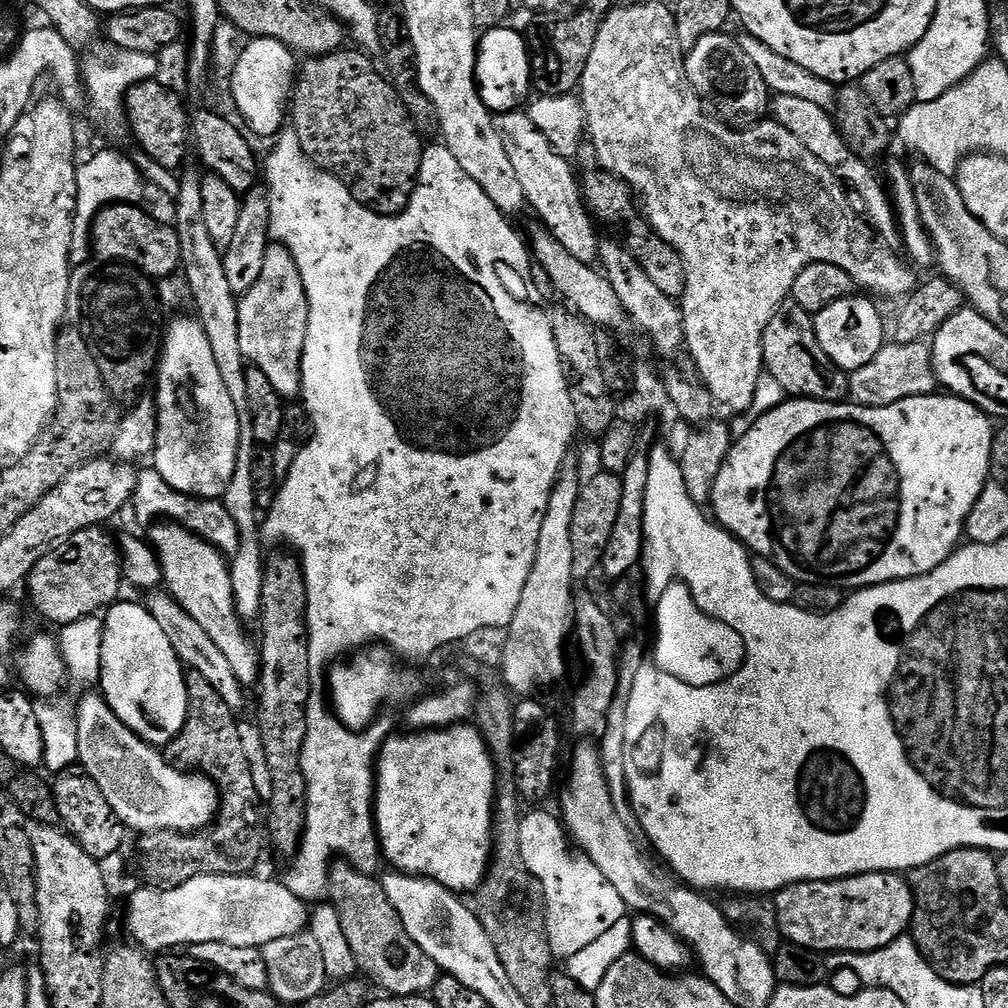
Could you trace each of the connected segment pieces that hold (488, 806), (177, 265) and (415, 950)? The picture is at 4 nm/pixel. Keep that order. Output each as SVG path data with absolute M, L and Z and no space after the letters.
M468 722L452 724L449 728L408 730L405 733L405 736L389 735L380 745L380 754L374 769L374 819L383 859L387 863L389 860L395 871L404 872L407 876L425 876L457 894L475 893L488 875L489 865L493 861L493 808L496 802L497 772L491 751L480 729Z
M110 204L103 208L94 218L92 223L92 234L90 237L90 252L94 257L104 260L103 262L119 262L130 264L138 271L151 276L153 281L161 282L167 276L172 276L175 272L181 271L182 248L179 246L179 236L175 227L171 223L159 224L148 212L143 212L140 204Z
M347 862L333 863L328 870L328 895L342 922L342 934L354 950L356 967L373 985L385 988L388 996L419 996L431 993L442 973L440 967L406 934L398 910L386 898L383 883L375 875L359 872Z

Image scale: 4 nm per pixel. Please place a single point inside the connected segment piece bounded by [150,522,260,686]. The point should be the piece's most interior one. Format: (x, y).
(197, 574)

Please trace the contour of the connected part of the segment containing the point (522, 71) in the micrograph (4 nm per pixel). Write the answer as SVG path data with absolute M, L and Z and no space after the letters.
M508 27L487 29L479 37L476 49L476 85L480 88L482 102L493 114L517 111L529 99L528 91L532 88L532 60L528 57L528 44L522 33Z

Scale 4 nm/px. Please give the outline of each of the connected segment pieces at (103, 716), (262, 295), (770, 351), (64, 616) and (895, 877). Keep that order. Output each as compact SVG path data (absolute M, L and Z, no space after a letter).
M93 694L84 696L80 705L75 705L74 715L78 726L78 761L79 767L84 768L102 786L102 794L106 794L106 802L118 814L125 829L145 832L201 832L215 821L220 811L220 792L215 782L203 774L193 774L188 770L181 770L175 763L170 762L159 747L148 744L138 734L134 734L110 710L110 706L103 696Z
M276 246L269 251L254 289L255 296L256 300L241 303L238 308L241 354L270 378L270 386L274 386L282 398L299 397L300 367L308 329L308 298L296 260L287 247Z
M791 302L784 303L774 318L770 318L770 326L766 326L764 367L767 375L778 378L785 393L792 398L840 402L849 395L849 373L839 368L826 354L826 350L822 350L813 313Z
M100 526L78 530L78 534L45 552L28 576L26 589L37 610L55 626L96 616L105 606L121 599L122 553L114 536L112 540L111 534L104 531L108 530Z
M864 872L842 880L811 880L805 884L794 884L791 888L781 888L774 899L780 932L785 941L812 948L821 954L873 952L882 946L890 946L890 942L909 931L914 910L912 887L903 875L895 872Z

